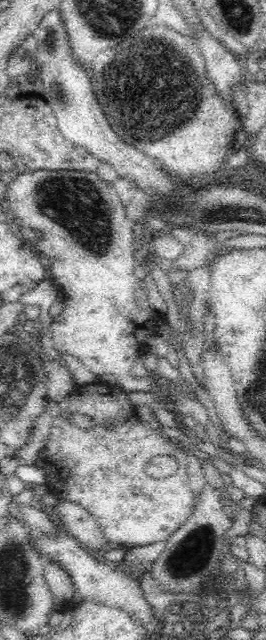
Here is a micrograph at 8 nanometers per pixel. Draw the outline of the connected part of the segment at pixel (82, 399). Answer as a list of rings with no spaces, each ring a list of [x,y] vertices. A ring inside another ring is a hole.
[[[105,382],[77,386],[69,396],[58,402],[63,417],[52,428],[52,437],[46,440],[47,457],[44,458],[46,486],[58,499],[76,503],[95,516],[98,528],[114,547],[136,547],[167,541],[191,516],[196,496],[190,486],[188,458],[182,449],[162,437],[159,432],[139,422],[135,407],[120,387]],[[81,413],[90,416],[96,425],[92,429],[79,429],[70,423],[67,415]],[[114,422],[114,429],[107,424]],[[155,456],[174,456],[179,464],[171,477],[155,479],[146,475],[146,466]]]

